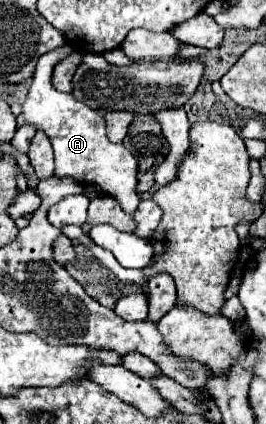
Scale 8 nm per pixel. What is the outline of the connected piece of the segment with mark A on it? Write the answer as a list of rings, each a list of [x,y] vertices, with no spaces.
[[[64,45],[38,59],[38,65],[32,77],[34,81],[22,105],[20,119],[26,123],[34,123],[38,129],[42,129],[48,135],[54,147],[56,177],[72,177],[72,179],[78,179],[82,185],[96,185],[108,195],[112,195],[114,199],[118,199],[120,207],[132,215],[140,203],[140,197],[136,195],[136,183],[138,183],[136,159],[130,155],[130,151],[124,145],[116,145],[108,141],[106,123],[94,109],[74,99],[74,95],[60,93],[52,87],[50,77],[54,67],[62,59],[66,59],[70,53],[72,53],[72,47]]]

